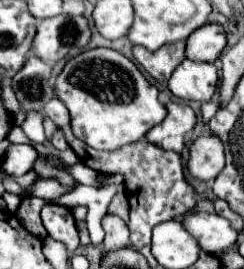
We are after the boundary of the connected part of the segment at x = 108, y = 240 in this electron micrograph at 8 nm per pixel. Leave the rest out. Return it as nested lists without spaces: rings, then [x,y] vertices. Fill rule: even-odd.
[[[106,215],[102,219],[102,227],[106,231],[106,237],[104,237],[104,253],[112,253],[112,251],[118,251],[118,249],[126,249],[130,247],[130,233],[128,233],[128,227],[126,223],[116,217],[116,215]]]

